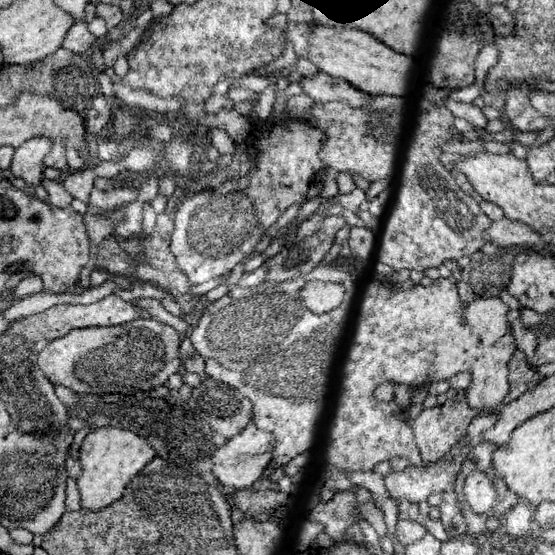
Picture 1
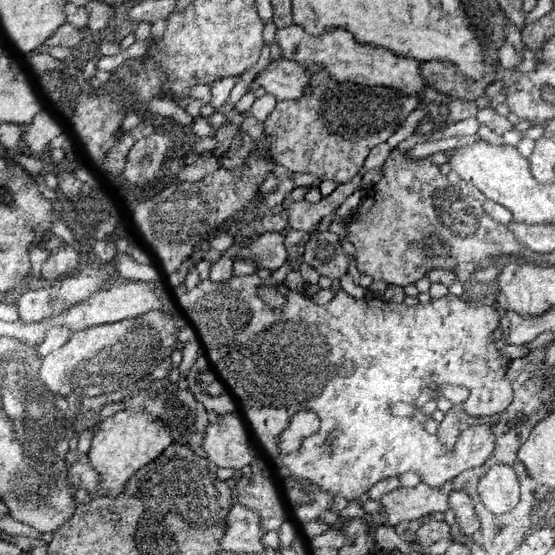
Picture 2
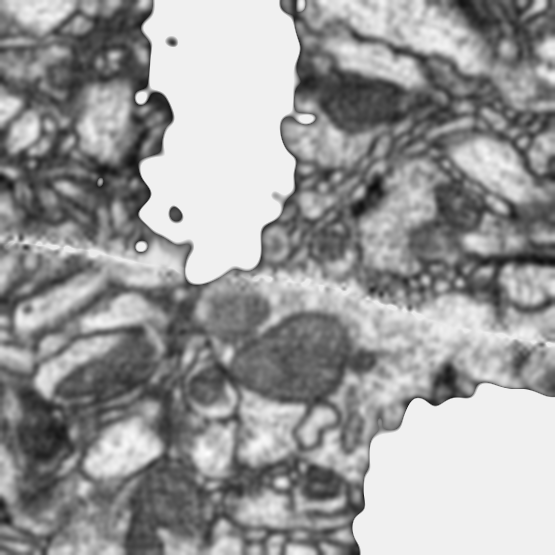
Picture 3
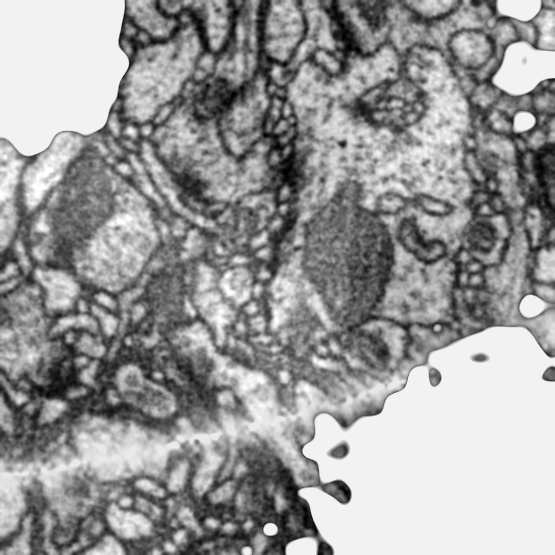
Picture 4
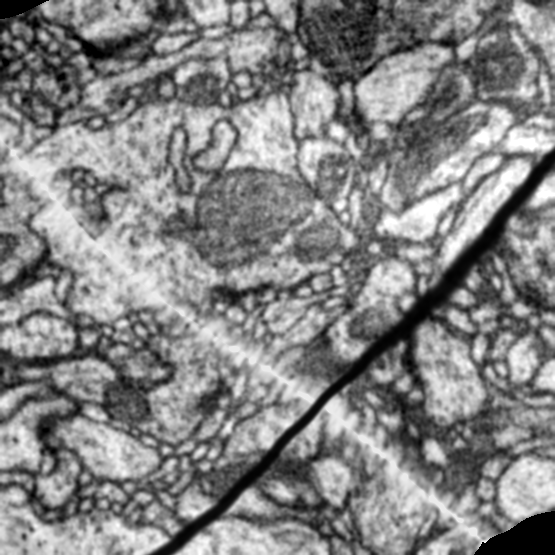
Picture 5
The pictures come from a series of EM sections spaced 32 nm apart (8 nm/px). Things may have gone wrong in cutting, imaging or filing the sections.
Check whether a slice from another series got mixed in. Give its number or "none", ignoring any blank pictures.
none

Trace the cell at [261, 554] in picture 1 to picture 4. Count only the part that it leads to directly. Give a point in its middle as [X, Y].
[553, 341]

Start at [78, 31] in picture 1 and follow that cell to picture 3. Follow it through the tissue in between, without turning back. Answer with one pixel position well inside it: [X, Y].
[79, 26]

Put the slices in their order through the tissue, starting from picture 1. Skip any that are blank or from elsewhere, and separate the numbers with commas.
1, 2, 3, 5, 4

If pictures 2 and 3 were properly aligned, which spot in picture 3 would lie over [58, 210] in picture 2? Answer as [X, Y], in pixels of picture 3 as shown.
[34, 219]

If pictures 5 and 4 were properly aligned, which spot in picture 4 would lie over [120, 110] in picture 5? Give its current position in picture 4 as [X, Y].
[477, 163]

